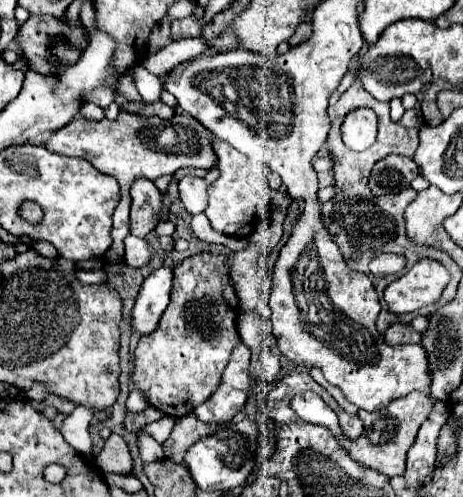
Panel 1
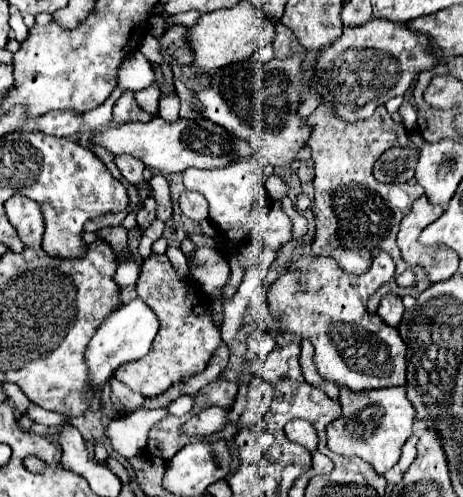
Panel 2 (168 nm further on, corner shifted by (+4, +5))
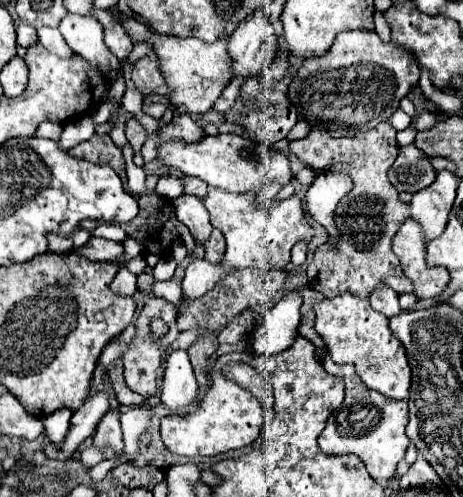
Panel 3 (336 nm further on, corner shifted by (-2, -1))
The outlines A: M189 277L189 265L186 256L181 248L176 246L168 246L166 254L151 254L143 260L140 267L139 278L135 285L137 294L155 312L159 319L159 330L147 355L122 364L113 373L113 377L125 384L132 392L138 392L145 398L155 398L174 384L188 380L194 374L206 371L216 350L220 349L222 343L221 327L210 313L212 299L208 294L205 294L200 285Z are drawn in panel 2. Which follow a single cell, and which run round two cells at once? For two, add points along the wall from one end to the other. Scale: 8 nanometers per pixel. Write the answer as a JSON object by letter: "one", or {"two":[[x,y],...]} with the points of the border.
{"A":{"two":[[165,254],[172,267],[180,275],[188,278]]}}

